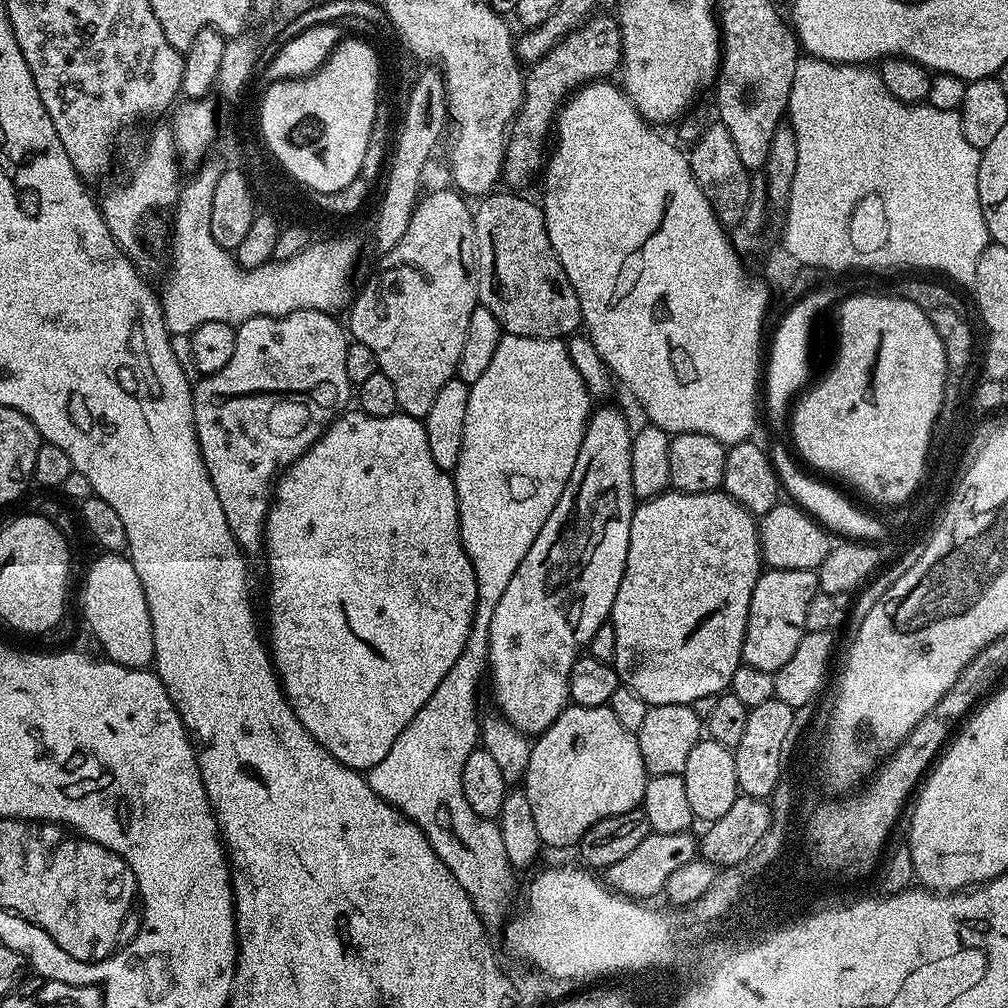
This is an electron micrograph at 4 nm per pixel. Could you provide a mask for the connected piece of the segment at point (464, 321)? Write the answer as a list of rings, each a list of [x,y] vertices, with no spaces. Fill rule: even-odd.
[[[448,188],[419,197],[406,232],[393,249],[379,257],[381,260],[376,273],[357,296],[355,293],[350,304],[352,313],[346,319],[351,339],[374,350],[377,369],[384,372],[394,385],[399,411],[419,421],[430,414],[430,406],[434,406],[434,397],[442,391],[442,386],[459,373],[470,314],[474,314],[478,306],[476,277],[470,271],[474,264],[476,242],[474,212],[461,193]]]

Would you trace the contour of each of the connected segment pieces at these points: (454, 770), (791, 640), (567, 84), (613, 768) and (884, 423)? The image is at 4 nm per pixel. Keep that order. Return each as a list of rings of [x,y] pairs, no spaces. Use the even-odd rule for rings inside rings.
[[[501,335],[490,366],[486,366],[482,378],[469,387],[466,426],[462,430],[462,454],[454,473],[460,541],[464,543],[466,554],[474,566],[476,579],[476,613],[472,629],[466,638],[466,646],[462,646],[462,654],[458,654],[446,678],[438,682],[438,690],[434,690],[434,694],[426,698],[426,706],[410,718],[410,726],[398,734],[386,758],[366,772],[374,794],[395,806],[426,834],[434,854],[446,862],[450,874],[458,878],[458,886],[466,890],[480,919],[488,926],[499,925],[509,915],[514,869],[507,860],[499,823],[474,814],[470,802],[466,802],[466,794],[462,794],[462,766],[466,766],[466,758],[470,758],[480,740],[482,720],[479,715],[476,717],[476,699],[480,696],[480,683],[483,680],[485,683],[489,671],[490,618],[494,618],[494,606],[498,606],[502,594],[506,594],[506,586],[510,586],[514,570],[518,570],[522,558],[526,558],[530,546],[534,546],[538,530],[546,526],[546,518],[550,518],[554,506],[558,506],[558,498],[562,498],[562,490],[566,490],[566,482],[570,482],[570,474],[574,474],[574,462],[578,462],[578,450],[582,450],[582,438],[593,411],[593,397],[589,396],[588,387],[582,382],[582,374],[574,370],[574,362],[570,362],[568,357],[568,345],[563,339],[539,340]]]
[[[768,568],[761,571],[750,598],[750,610],[746,622],[746,634],[742,646],[743,663],[758,670],[775,673],[790,662],[798,642],[806,631],[806,605],[820,587],[819,575],[813,569],[782,570]]]
[[[597,14],[585,20],[569,36],[562,38],[546,58],[531,65],[524,81],[524,100],[508,134],[504,155],[503,183],[509,189],[520,190],[523,184],[541,175],[546,163],[546,149],[554,132],[554,121],[564,103],[577,88],[603,81],[622,64],[620,55],[620,26],[615,15]],[[544,147],[545,152],[544,152]],[[508,183],[508,184],[507,184]]]
[[[569,703],[547,730],[535,737],[522,789],[529,799],[542,844],[548,848],[568,848],[571,844],[572,847],[579,845],[580,839],[586,830],[590,830],[590,826],[594,826],[594,822],[637,811],[644,802],[648,777],[636,734],[626,730],[626,726],[614,718],[614,710],[607,706],[578,706]]]
[[[889,294],[889,296],[852,296],[849,300],[848,298],[849,296],[838,308],[838,311],[840,310],[840,337],[836,340],[836,361],[833,362],[832,369],[825,374],[824,380],[818,381],[816,385],[813,383],[795,401],[794,407],[791,409],[792,440],[796,443],[797,449],[795,448],[795,451],[798,453],[799,459],[805,465],[813,464],[818,471],[828,472],[829,477],[859,482],[860,488],[865,488],[871,495],[886,497],[893,495],[897,490],[909,488],[916,482],[918,462],[923,455],[924,439],[926,439],[926,425],[932,424],[934,402],[940,401],[940,374],[943,373],[946,376],[948,374],[946,352],[942,350],[942,338],[938,338],[938,330],[934,330],[931,315],[925,309],[914,306],[914,302],[903,300],[901,296],[895,294]]]

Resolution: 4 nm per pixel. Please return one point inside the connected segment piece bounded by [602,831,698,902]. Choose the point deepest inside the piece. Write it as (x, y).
(643, 873)

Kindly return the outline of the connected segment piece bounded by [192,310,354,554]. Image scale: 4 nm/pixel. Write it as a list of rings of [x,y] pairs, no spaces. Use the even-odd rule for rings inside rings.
[[[300,310],[286,316],[255,316],[244,320],[236,328],[237,344],[234,358],[230,358],[230,362],[226,362],[226,366],[222,366],[222,370],[218,370],[212,376],[203,377],[199,381],[201,384],[197,383],[192,389],[194,426],[200,443],[200,453],[204,459],[210,482],[214,486],[214,494],[218,494],[218,502],[222,502],[222,514],[226,514],[226,522],[230,526],[232,536],[240,545],[240,551],[245,554],[261,551],[264,548],[264,523],[268,520],[268,509],[274,496],[274,481],[341,416],[349,407],[348,399],[351,396],[353,399],[354,386],[346,374],[346,350],[350,343],[350,336],[345,325],[341,321],[339,324],[335,320],[336,318],[335,315],[318,310]]]

